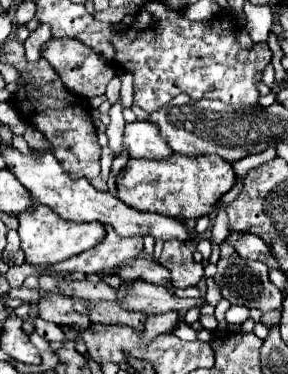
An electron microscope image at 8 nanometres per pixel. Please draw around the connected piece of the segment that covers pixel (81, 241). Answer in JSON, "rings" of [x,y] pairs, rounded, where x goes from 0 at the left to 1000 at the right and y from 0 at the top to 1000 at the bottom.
{"rings":[[[111,545],[111,561],[69,567],[63,572],[63,626],[76,642],[76,668],[90,674],[90,701],[111,711],[167,711],[167,706],[201,706],[215,695],[236,695],[361,642],[361,604],[347,594],[306,594],[306,599],[271,599],[208,583],[181,556],[153,545]]]}

